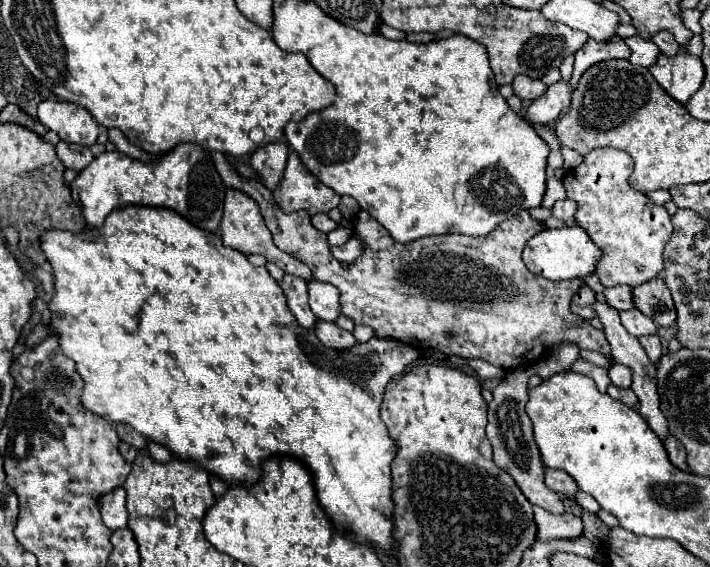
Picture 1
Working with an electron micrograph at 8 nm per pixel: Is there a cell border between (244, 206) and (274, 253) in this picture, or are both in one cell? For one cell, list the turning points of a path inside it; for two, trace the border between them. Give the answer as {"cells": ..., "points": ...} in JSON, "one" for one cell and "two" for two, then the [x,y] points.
{"cells":"one","points":[[243,208],[240,228]]}

